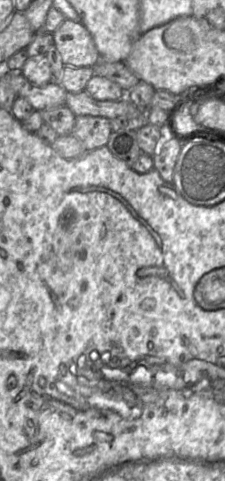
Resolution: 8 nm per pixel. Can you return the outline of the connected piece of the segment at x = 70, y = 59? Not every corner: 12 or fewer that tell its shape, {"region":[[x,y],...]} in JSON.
{"region":[[65,19],[53,42],[65,66],[100,61],[81,21]]}

